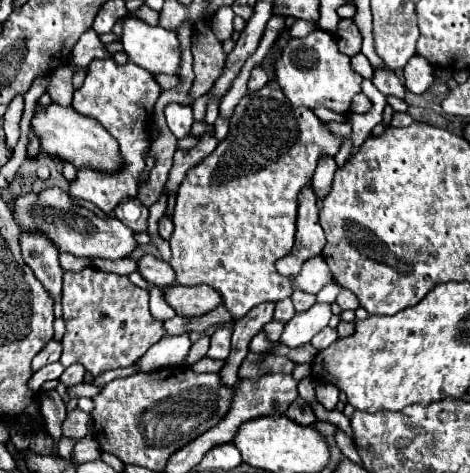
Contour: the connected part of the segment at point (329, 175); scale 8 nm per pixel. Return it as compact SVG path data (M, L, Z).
M325 156L325 158L319 160L317 170L313 174L313 180L311 180L317 198L323 198L329 192L329 186L331 186L331 180L333 180L335 170L337 170L337 164L335 164L335 158L333 156Z

